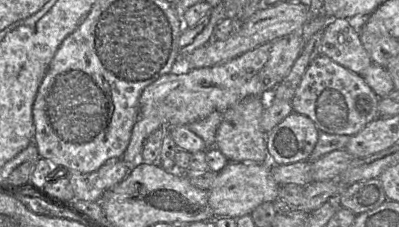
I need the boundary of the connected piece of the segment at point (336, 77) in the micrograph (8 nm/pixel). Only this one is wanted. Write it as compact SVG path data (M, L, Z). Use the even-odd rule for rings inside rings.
M320 54L303 75L291 103L293 111L309 117L319 131L351 137L380 117L379 100L361 75Z

